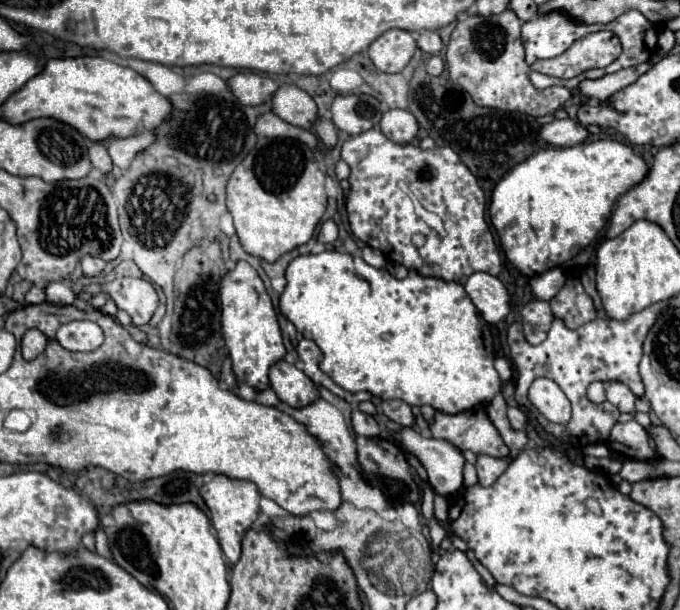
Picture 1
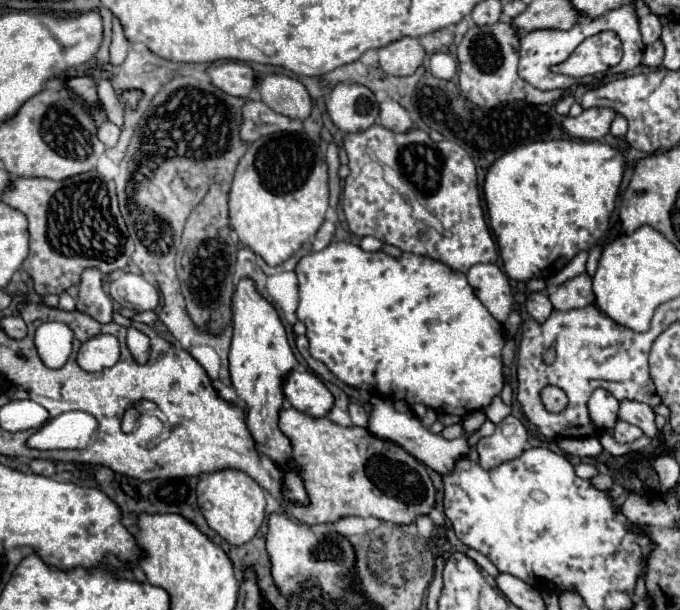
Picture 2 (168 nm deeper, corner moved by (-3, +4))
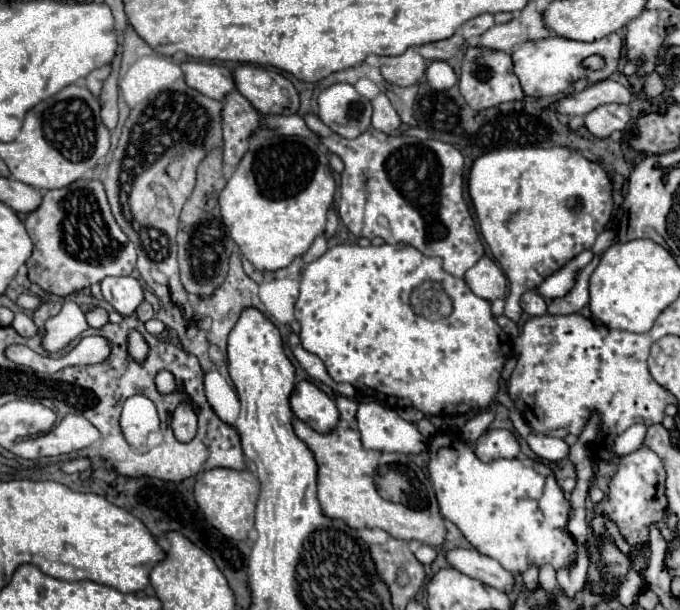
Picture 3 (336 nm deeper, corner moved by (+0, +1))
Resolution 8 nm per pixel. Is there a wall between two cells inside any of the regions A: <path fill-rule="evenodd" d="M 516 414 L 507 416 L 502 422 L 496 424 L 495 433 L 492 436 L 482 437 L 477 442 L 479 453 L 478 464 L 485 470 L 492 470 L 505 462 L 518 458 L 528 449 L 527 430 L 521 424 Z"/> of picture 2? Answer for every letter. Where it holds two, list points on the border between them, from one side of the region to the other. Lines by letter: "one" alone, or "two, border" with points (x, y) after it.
A: one

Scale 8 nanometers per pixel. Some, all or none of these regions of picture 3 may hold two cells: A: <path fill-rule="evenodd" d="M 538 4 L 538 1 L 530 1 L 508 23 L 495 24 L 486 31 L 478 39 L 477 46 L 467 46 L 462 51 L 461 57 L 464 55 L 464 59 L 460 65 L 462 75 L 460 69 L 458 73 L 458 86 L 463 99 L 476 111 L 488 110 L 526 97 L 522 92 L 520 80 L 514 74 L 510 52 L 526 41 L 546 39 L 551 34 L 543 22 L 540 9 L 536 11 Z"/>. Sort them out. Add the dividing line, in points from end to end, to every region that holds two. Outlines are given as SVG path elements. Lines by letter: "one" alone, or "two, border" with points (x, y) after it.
A: two, border (476, 46), (488, 47), (492, 50), (503, 50), (509, 53)

